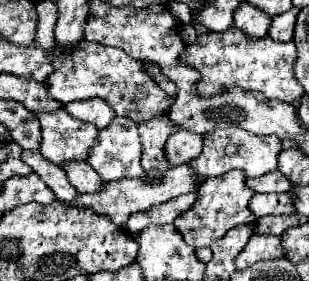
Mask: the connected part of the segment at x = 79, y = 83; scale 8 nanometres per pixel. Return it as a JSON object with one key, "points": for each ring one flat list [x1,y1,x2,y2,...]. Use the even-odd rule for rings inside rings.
{"points":[[87,40,73,44,73,48,61,48,57,44,53,48,53,66,55,72,47,78,49,94,63,104,87,98,103,98,117,116,125,116,141,124,161,114,169,114,169,108,175,100,175,96,169,96,165,90,157,88,157,82,153,76,149,76,143,62,137,64,137,60,121,52,121,48,109,48]]}

